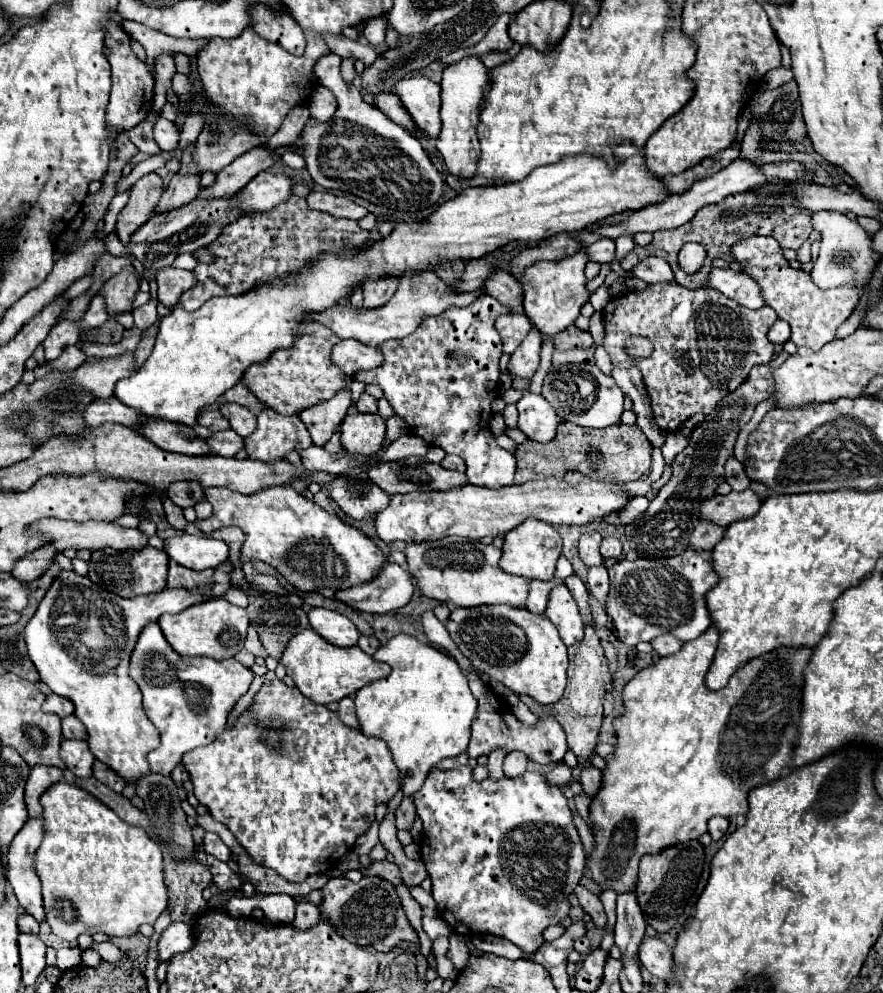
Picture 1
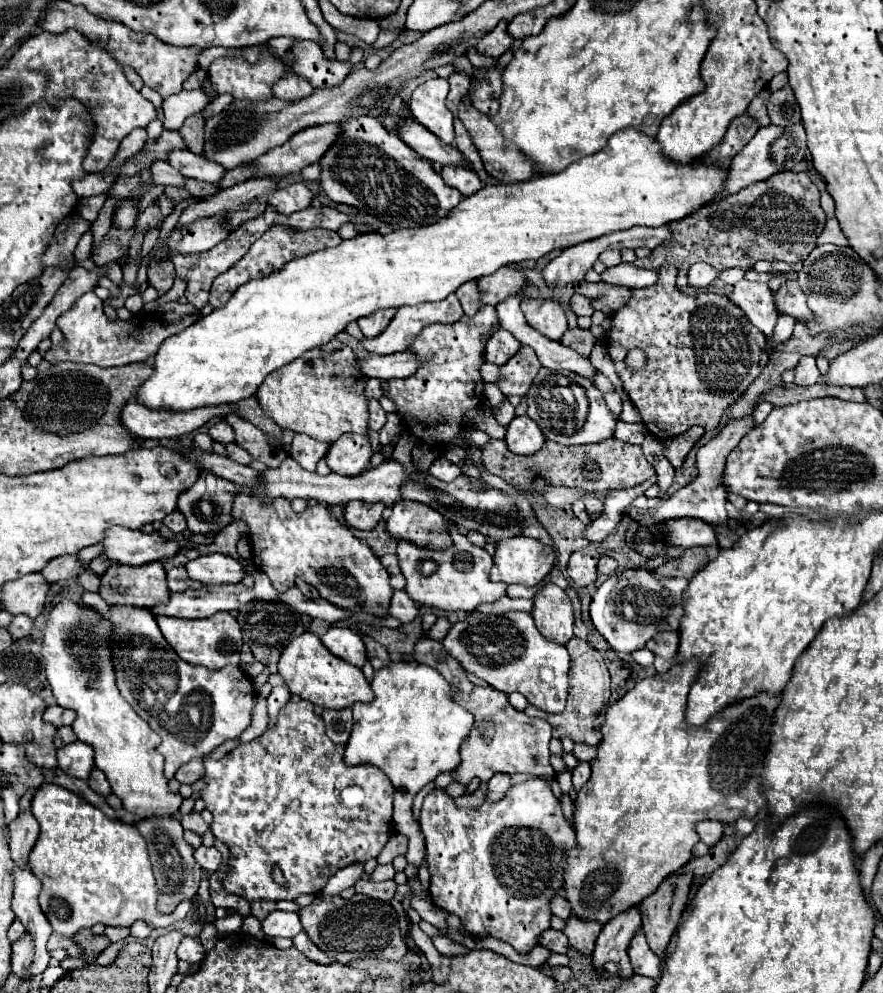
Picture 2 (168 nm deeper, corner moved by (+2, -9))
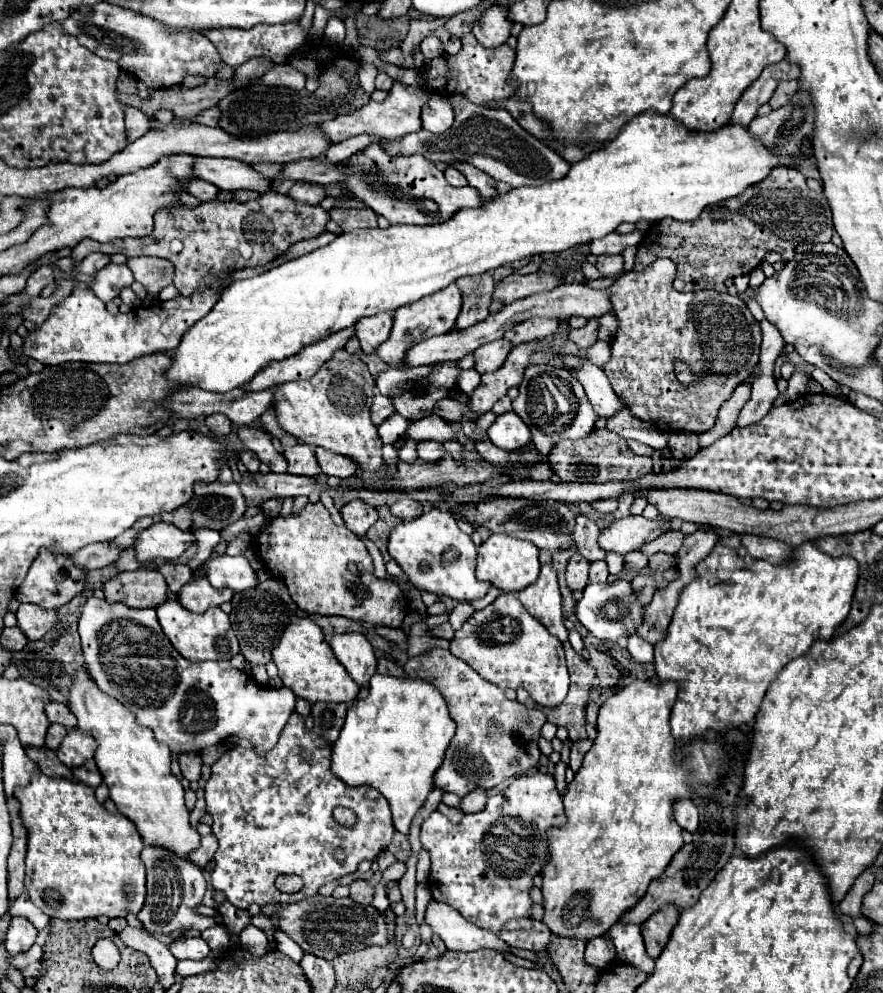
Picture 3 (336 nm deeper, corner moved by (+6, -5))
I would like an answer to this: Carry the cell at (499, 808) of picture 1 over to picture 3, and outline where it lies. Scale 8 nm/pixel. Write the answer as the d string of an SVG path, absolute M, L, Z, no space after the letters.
M541 771L515 777L509 787L489 797L483 811L465 815L457 825L453 825L445 815L435 811L421 827L421 843L431 855L431 875L427 887L433 899L455 907L467 921L499 935L507 921L529 917L533 905L529 897L529 887L533 885L533 877L547 863L545 831L549 827L561 827L565 825L565 821L567 819L563 811L563 799L555 787L555 779Z

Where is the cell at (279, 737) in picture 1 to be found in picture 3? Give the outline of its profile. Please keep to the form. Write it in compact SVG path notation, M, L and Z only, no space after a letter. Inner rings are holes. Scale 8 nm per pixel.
M293 713L291 721L289 721L289 723L285 725L285 729L281 731L279 743L277 743L275 749L271 749L265 757L259 757L255 751L247 751L247 749L243 749L243 747L235 747L235 749L231 749L231 751L225 751L225 753L221 755L221 759L211 765L211 771L213 771L213 773L211 773L211 779L209 779L207 785L205 785L205 801L207 801L207 813L213 817L213 833L215 833L215 837L219 839L219 849L217 849L217 853L215 853L215 869L213 869L213 881L211 881L211 883L213 883L213 887L215 887L217 891L223 891L223 893L227 895L227 901L229 901L229 903L233 903L233 905L239 907L239 909L247 909L247 907L253 905L253 903L255 903L255 905L261 905L261 907L263 907L263 905L269 905L269 903L295 903L295 901L301 901L301 899L305 899L305 897L317 895L317 891L319 891L321 885L325 885L325 883L329 883L329 881L335 881L335 879L339 879L339 877L343 877L343 875L347 875L347 873L357 871L357 865L359 865L361 861L365 861L365 859L375 859L383 849L387 849L387 845L389 845L389 841L391 841L391 837L393 837L393 833L395 833L395 827L393 827L393 821L391 821L389 803L385 801L385 797L381 797L381 793L377 793L375 789L369 789L369 787L349 787L349 785L345 785L343 781L339 781L339 779L331 773L331 747L329 747L329 743L325 743L325 739L317 737L313 731L307 731L299 713ZM337 805L349 807L351 811L355 811L355 815L357 815L355 825L343 827L343 825L339 825L339 823L333 819L333 809L335 809ZM337 847L341 847L341 849L347 853L345 863L337 863L337 861L333 859L333 853L335 853ZM283 873L295 873L295 875L299 875L299 877L303 879L303 883L305 883L303 889L301 889L299 893L295 893L295 895L285 895L285 893L281 893L281 891L275 887L275 879L277 879L279 875L283 875Z

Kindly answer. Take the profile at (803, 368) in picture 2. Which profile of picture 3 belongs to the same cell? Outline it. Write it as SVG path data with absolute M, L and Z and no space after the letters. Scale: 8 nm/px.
M795 371L793 377L789 379L789 389L787 389L785 397L787 399L799 399L801 395L807 393L807 389L805 389L807 383L809 383L809 377L805 373L801 373L801 371Z

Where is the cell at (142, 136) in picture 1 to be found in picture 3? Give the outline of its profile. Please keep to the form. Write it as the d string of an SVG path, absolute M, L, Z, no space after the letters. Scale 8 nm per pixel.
M195 179L195 181L185 181L183 187L187 189L187 193L195 195L201 201L213 201L219 195L219 189L213 183L207 183L203 179Z

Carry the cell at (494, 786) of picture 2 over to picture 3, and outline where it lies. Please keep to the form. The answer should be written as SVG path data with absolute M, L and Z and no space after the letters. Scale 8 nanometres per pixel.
M475 789L473 793L465 795L459 803L459 811L463 813L477 813L485 807L485 801L487 801L487 793L483 789Z

